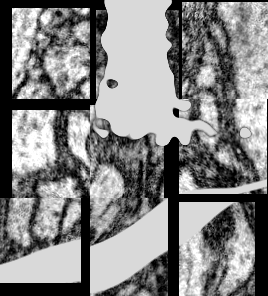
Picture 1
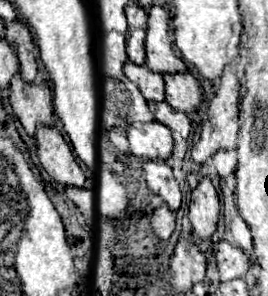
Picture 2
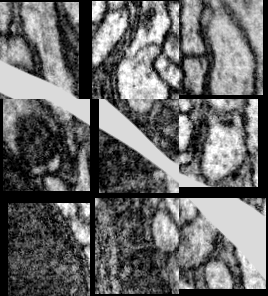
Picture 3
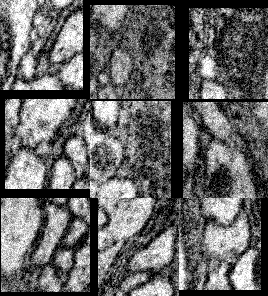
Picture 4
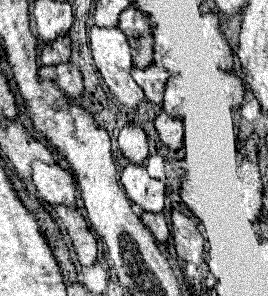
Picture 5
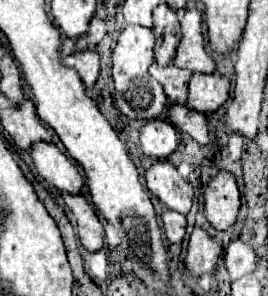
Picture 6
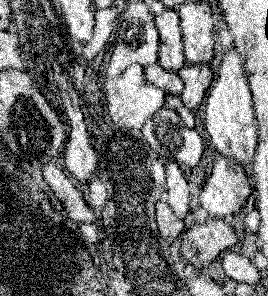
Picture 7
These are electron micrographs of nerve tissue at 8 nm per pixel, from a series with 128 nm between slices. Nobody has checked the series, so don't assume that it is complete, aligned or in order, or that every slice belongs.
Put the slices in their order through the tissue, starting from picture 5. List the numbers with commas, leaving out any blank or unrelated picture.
5, 6, 2, 4, 3, 7, 1

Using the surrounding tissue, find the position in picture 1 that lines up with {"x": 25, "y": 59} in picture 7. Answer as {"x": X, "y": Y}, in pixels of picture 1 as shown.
{"x": 206, "y": 289}

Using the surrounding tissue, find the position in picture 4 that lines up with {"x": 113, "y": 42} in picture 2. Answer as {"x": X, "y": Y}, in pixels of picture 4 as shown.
{"x": 102, "y": 249}

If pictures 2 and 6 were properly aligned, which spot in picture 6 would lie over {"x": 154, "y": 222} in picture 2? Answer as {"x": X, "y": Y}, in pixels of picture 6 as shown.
{"x": 162, "y": 225}

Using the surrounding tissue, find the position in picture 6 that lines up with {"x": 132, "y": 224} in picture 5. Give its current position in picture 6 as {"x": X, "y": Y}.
{"x": 150, "y": 223}

